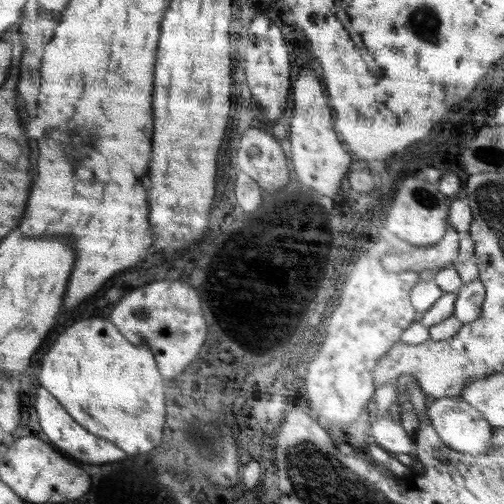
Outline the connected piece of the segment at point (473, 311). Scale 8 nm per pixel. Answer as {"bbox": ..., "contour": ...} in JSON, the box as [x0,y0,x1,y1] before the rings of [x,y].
{"bbox":[453,279,485,325],"contour":[[[479,279],[472,280],[470,284],[463,284],[455,295],[455,307],[453,315],[465,325],[475,321],[481,313],[485,299],[484,284]]]}

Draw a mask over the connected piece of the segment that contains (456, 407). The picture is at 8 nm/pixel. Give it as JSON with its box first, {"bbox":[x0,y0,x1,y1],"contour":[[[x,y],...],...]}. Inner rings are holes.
{"bbox":[425,397,493,455],"contour":[[[460,397],[432,398],[425,410],[425,417],[432,429],[452,450],[459,453],[470,453],[473,455],[484,454],[488,449],[493,448],[490,444],[493,427],[468,402]]]}

